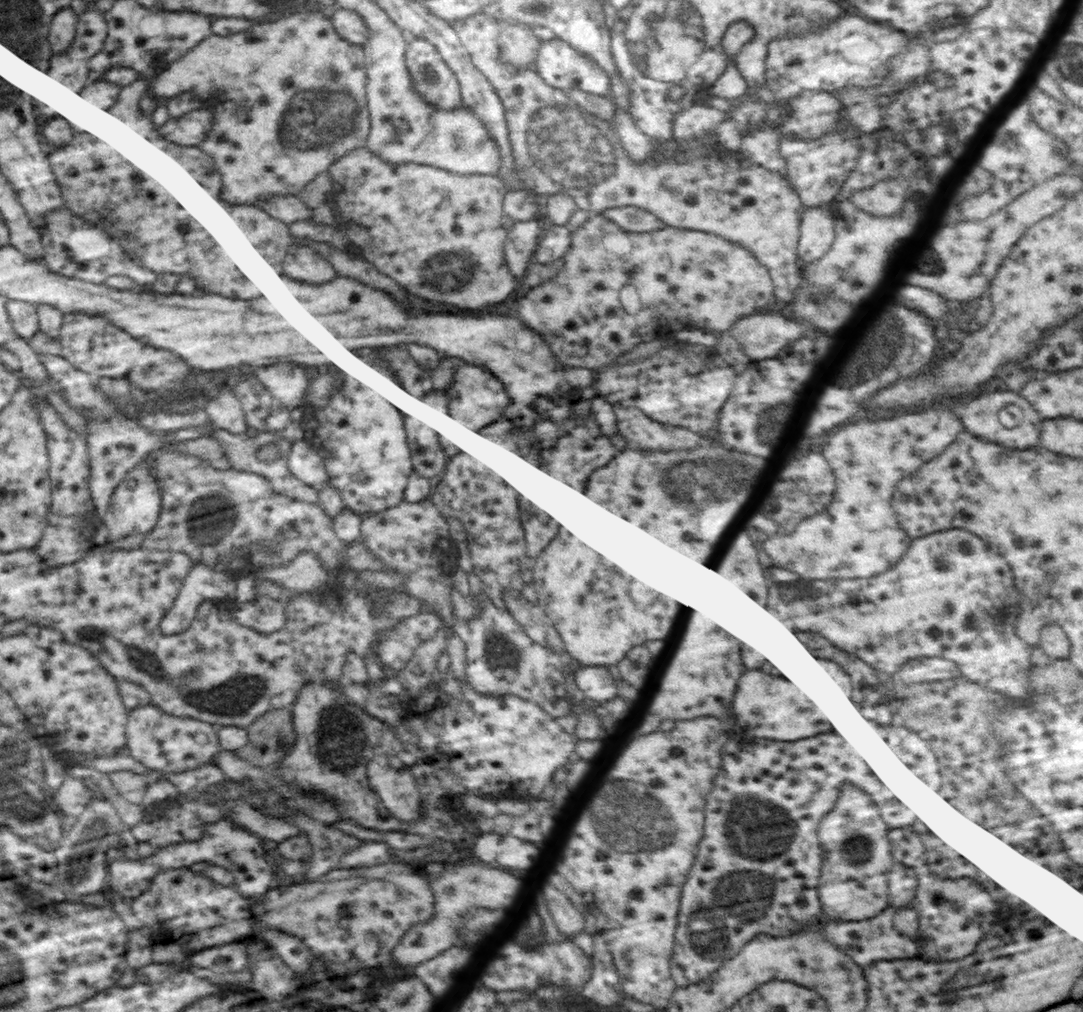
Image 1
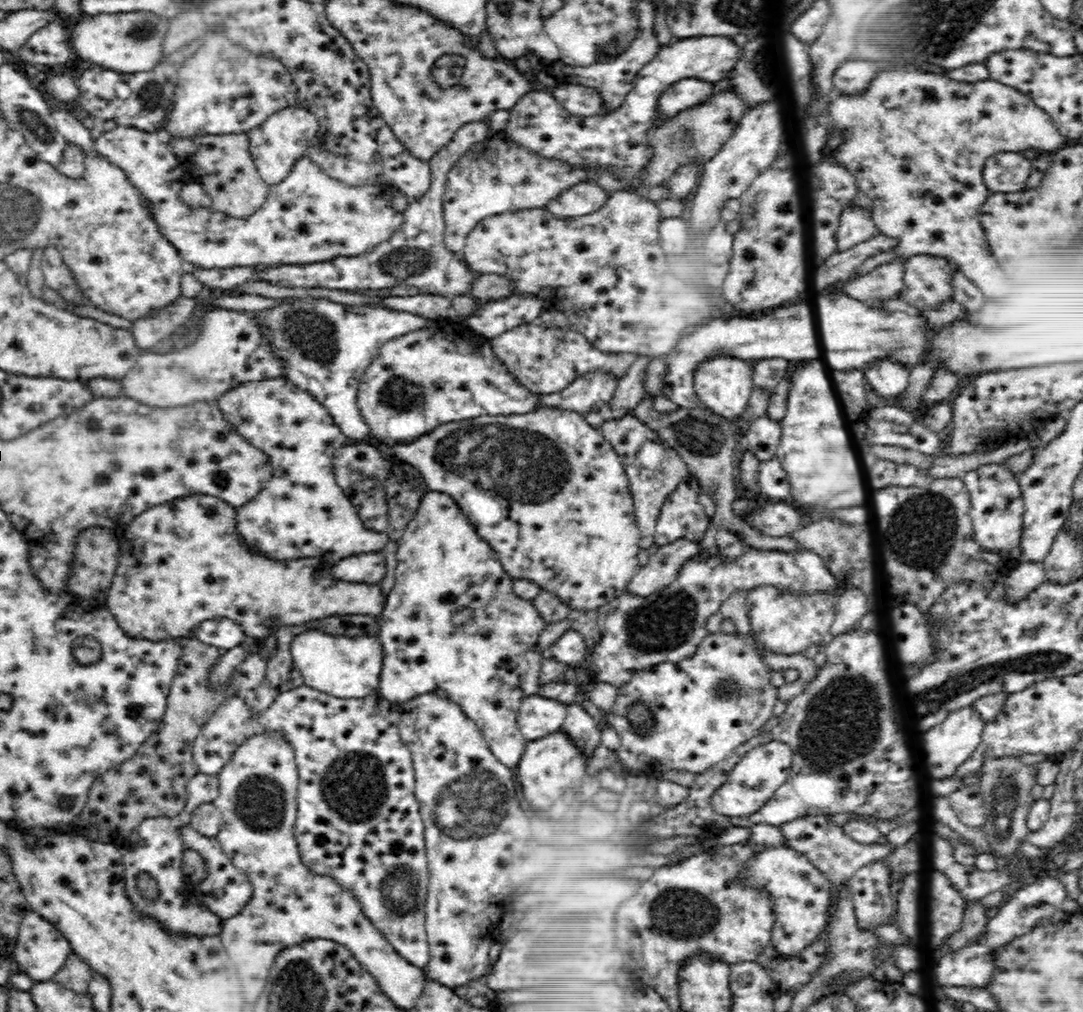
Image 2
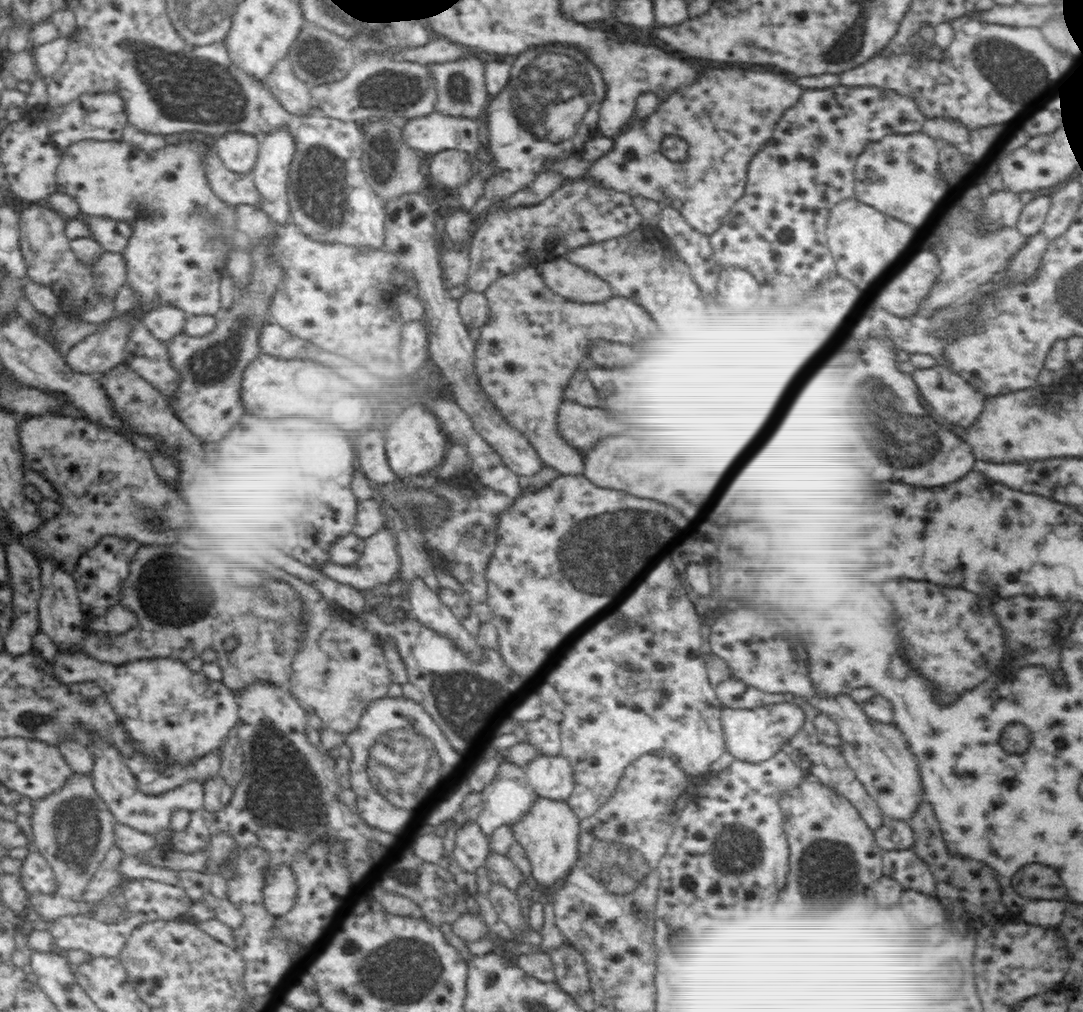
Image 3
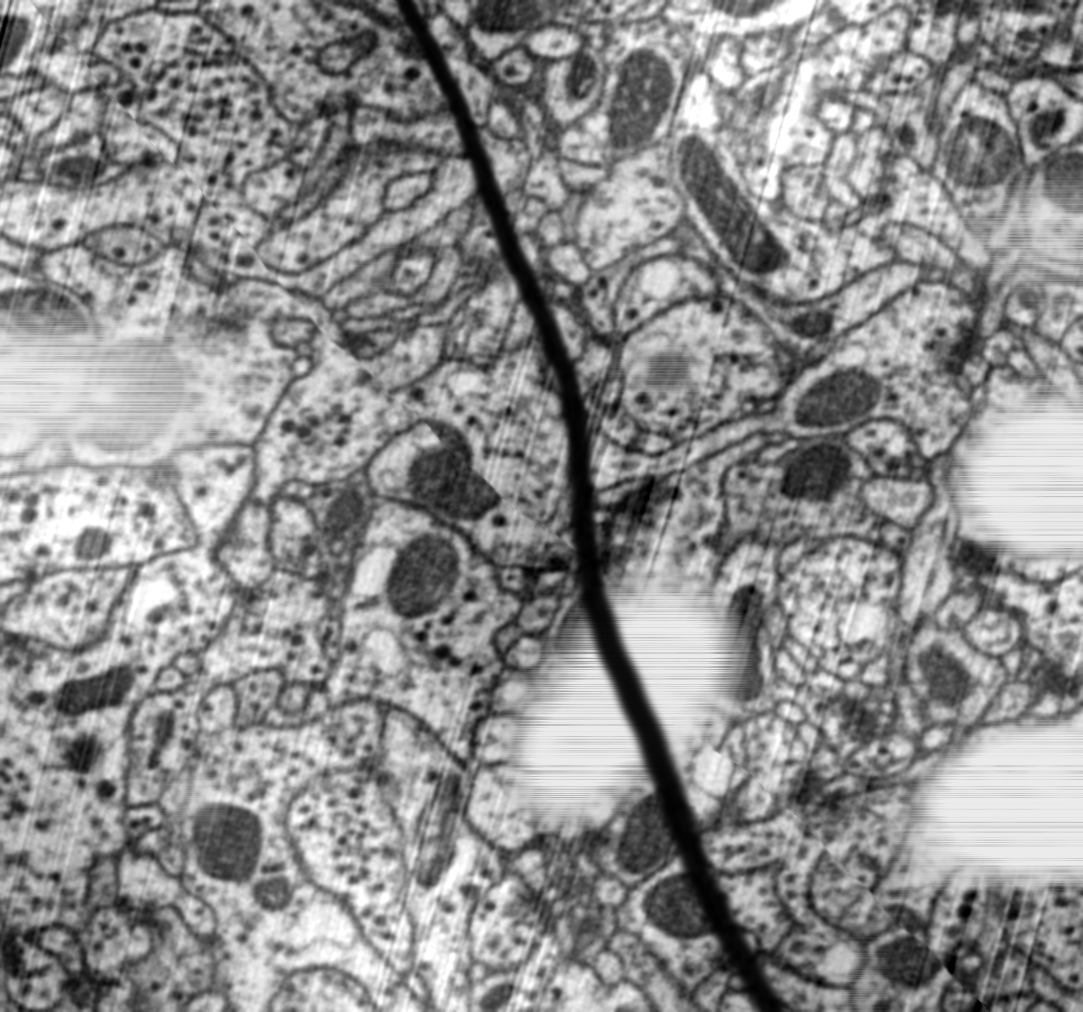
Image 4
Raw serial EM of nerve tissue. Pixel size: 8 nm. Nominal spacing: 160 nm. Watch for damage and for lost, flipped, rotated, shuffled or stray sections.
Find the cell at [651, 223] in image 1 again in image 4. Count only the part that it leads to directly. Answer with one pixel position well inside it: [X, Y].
[407, 189]

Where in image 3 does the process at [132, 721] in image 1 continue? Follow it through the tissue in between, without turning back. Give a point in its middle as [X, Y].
[116, 786]

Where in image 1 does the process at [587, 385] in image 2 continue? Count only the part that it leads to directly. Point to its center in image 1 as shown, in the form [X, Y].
[636, 429]

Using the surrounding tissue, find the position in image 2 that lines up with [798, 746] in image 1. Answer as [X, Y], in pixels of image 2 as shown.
[326, 709]

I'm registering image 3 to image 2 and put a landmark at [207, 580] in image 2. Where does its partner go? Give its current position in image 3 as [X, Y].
[892, 662]

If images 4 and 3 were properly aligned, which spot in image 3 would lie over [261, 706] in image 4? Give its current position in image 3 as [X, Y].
[785, 733]

